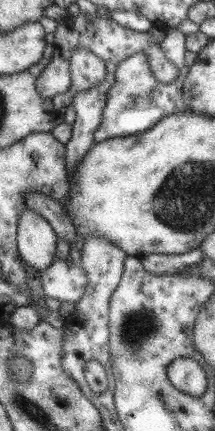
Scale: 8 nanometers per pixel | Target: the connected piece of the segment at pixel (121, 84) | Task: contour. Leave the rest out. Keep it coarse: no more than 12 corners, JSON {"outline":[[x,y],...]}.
{"outline":[[184,35],[160,46],[176,66],[169,84],[153,79],[141,52],[115,67],[94,143],[145,132],[187,108]]}

